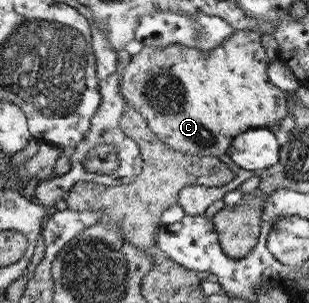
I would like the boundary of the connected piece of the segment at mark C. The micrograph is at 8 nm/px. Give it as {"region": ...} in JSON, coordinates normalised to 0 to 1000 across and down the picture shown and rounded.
{"region":[[[757,99],[738,129],[683,168],[605,158],[592,145],[521,152],[466,152],[453,175],[424,185],[401,221],[392,221],[398,271],[388,307],[411,343],[424,343],[476,406],[482,432],[511,452],[540,485],[612,512],[696,518],[731,538],[754,564],[754,591],[725,614],[602,611],[579,630],[576,673],[612,710],[650,710],[696,663],[722,657],[741,630],[767,627],[799,591],[838,571],[780,558],[744,521],[744,482],[761,455],[793,432],[828,422],[867,422],[890,399],[916,399],[932,380],[922,360],[926,314],[871,274],[864,254],[864,175],[845,149],[838,106]]]}

